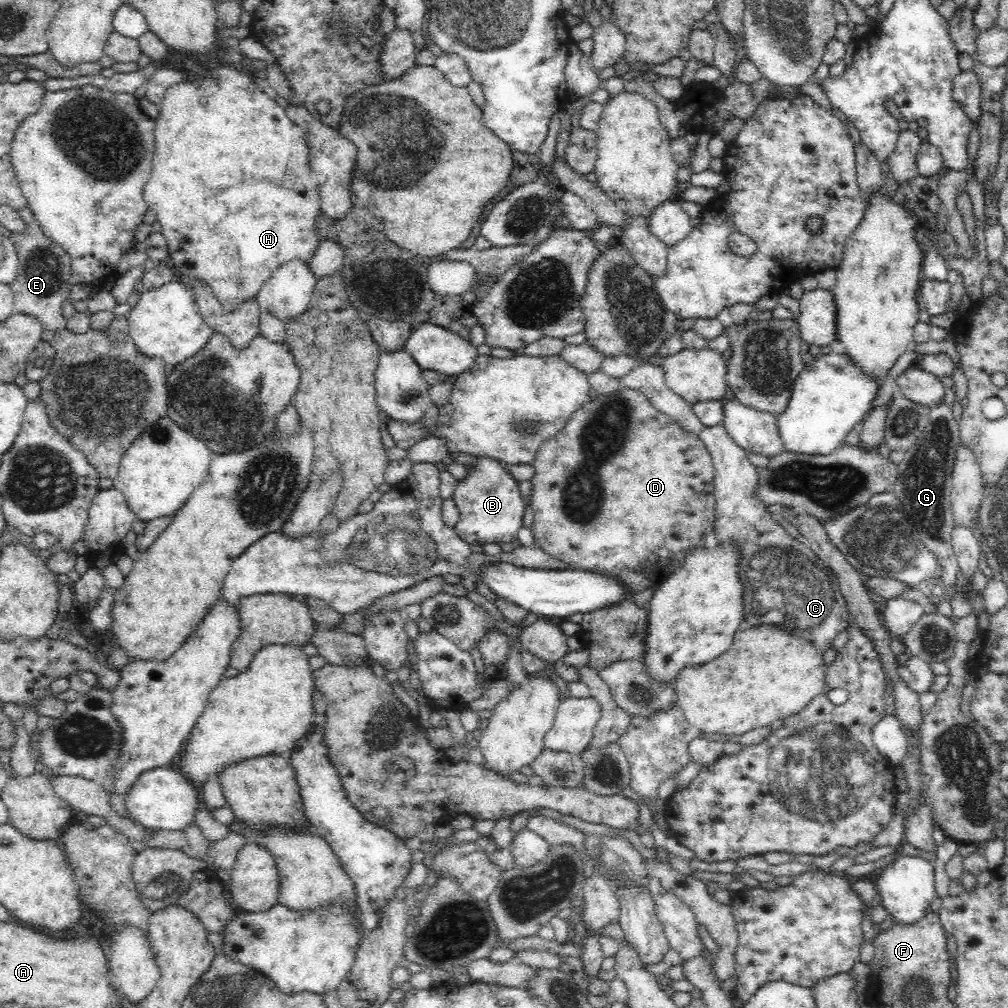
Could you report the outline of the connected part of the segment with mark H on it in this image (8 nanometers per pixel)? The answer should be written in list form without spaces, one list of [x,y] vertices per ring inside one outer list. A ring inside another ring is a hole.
[[[220,67],[214,70],[214,76],[198,79],[196,84],[172,85],[165,92],[164,100],[159,107],[159,118],[155,122],[156,158],[152,176],[149,176],[143,190],[143,197],[149,208],[156,212],[156,220],[162,227],[167,246],[167,262],[176,271],[178,279],[188,281],[195,277],[208,285],[215,297],[221,303],[224,313],[234,313],[246,300],[256,298],[257,292],[264,286],[265,281],[272,276],[274,270],[284,266],[288,261],[298,258],[308,261],[314,256],[320,236],[316,228],[316,218],[321,214],[320,193],[315,181],[312,180],[312,171],[308,162],[307,141],[303,137],[303,130],[290,121],[285,108],[278,105],[274,99],[270,99],[263,91],[254,86],[246,75],[238,74],[230,67]]]

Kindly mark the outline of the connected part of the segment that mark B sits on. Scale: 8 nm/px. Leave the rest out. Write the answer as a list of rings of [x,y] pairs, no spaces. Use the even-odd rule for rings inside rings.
[[[478,459],[464,464],[466,474],[457,480],[451,499],[459,509],[459,519],[455,526],[458,536],[476,544],[502,544],[517,538],[518,529],[523,525],[522,516],[526,502],[520,493],[519,482],[497,460]]]

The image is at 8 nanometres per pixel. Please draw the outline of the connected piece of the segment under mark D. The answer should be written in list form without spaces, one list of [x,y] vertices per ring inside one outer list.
[[[623,387],[616,393],[609,396],[598,396],[595,400],[584,404],[577,410],[565,427],[559,430],[558,434],[552,435],[539,448],[539,454],[533,461],[535,469],[534,477],[531,478],[532,494],[529,502],[534,516],[531,522],[533,542],[538,548],[542,548],[548,556],[554,556],[562,560],[568,569],[590,569],[598,573],[614,574],[620,583],[630,588],[631,594],[638,594],[642,590],[652,590],[660,586],[666,578],[672,576],[677,569],[684,564],[684,559],[688,556],[690,549],[706,544],[705,537],[713,532],[713,522],[715,513],[714,495],[714,468],[712,458],[707,451],[706,445],[695,433],[687,432],[686,429],[674,419],[656,410],[651,402],[648,402],[644,394],[637,390]]]

